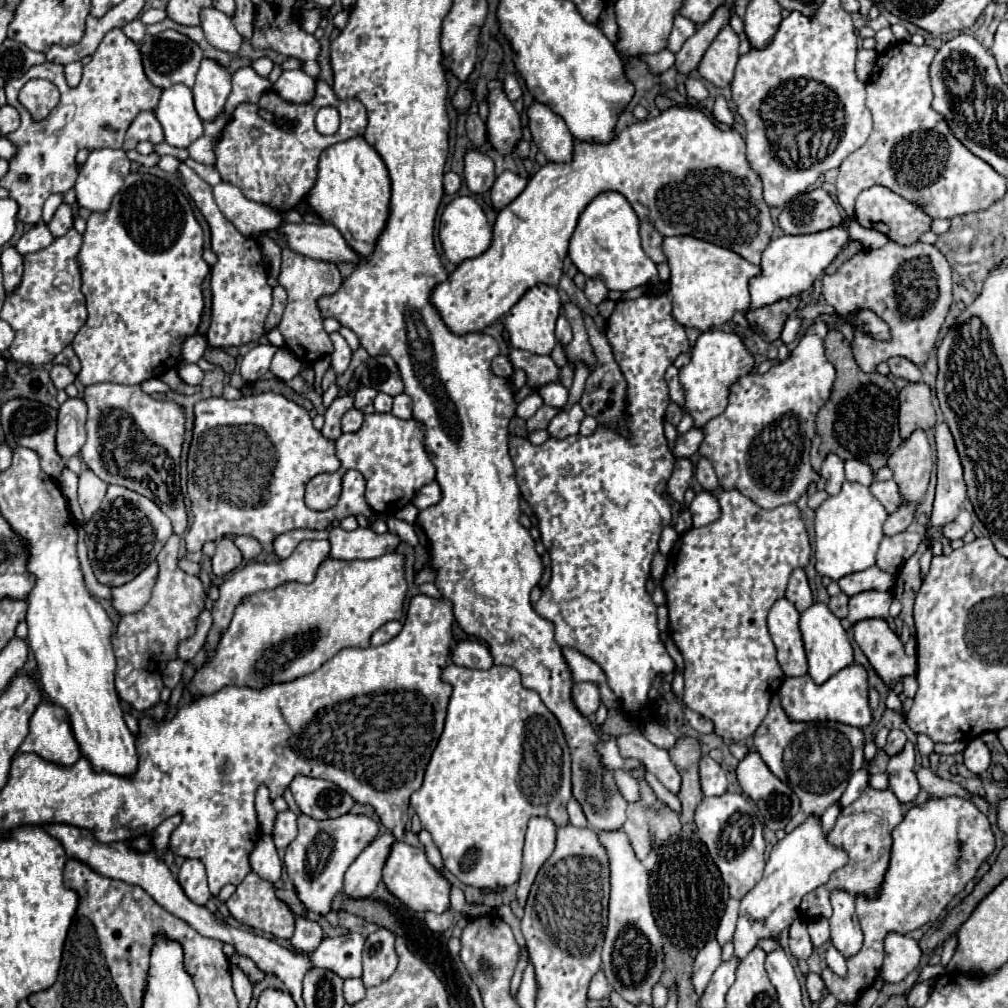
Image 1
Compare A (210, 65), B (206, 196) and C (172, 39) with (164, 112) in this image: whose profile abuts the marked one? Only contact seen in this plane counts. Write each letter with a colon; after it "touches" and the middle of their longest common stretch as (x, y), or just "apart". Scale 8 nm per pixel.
A: touches (194, 106)
B: apart
C: touches (178, 83)

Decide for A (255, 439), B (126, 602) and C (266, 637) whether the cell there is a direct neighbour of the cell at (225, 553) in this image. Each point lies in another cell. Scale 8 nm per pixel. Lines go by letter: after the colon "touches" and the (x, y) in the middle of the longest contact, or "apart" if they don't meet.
A: touches (224, 536)
B: apart
C: apart

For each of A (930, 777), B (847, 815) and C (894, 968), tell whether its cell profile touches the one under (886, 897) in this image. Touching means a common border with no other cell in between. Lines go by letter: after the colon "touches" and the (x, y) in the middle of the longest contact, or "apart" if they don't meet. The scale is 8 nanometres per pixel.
A: touches (950, 796)
B: touches (888, 863)
C: touches (884, 949)

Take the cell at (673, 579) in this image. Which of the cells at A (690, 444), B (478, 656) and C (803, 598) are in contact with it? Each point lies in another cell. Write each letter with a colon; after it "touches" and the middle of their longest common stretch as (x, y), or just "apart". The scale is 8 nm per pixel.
A: apart
B: apart
C: touches (789, 578)

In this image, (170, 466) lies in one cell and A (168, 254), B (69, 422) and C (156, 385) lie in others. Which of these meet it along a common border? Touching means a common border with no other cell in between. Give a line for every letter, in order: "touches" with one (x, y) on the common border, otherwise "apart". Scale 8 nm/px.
A: touches (113, 382)
B: touches (85, 425)
C: touches (147, 391)

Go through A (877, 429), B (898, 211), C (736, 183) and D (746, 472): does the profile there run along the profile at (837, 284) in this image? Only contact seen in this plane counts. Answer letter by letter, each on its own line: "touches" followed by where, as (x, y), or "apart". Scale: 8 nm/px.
A: touches (857, 362)
B: touches (901, 244)
C: apart
D: touches (866, 333)

